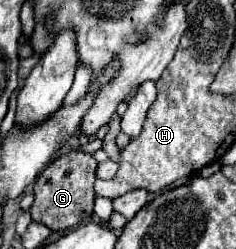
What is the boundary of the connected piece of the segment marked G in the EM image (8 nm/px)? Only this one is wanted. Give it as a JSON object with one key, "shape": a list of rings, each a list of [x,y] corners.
{"shape":[[[81,150],[67,152],[51,162],[37,178],[33,186],[35,202],[31,208],[31,218],[39,224],[49,226],[53,232],[69,230],[87,220],[93,214],[93,182],[97,180],[97,160],[93,154],[85,154]]]}

